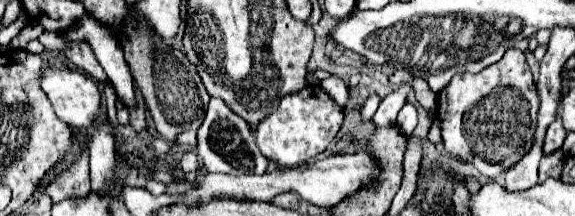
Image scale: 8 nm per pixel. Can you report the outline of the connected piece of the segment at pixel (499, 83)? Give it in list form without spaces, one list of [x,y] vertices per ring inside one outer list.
[[[510,48],[500,62],[478,74],[456,74],[438,94],[438,120],[446,152],[496,178],[514,166],[534,144],[540,96],[522,50]]]

